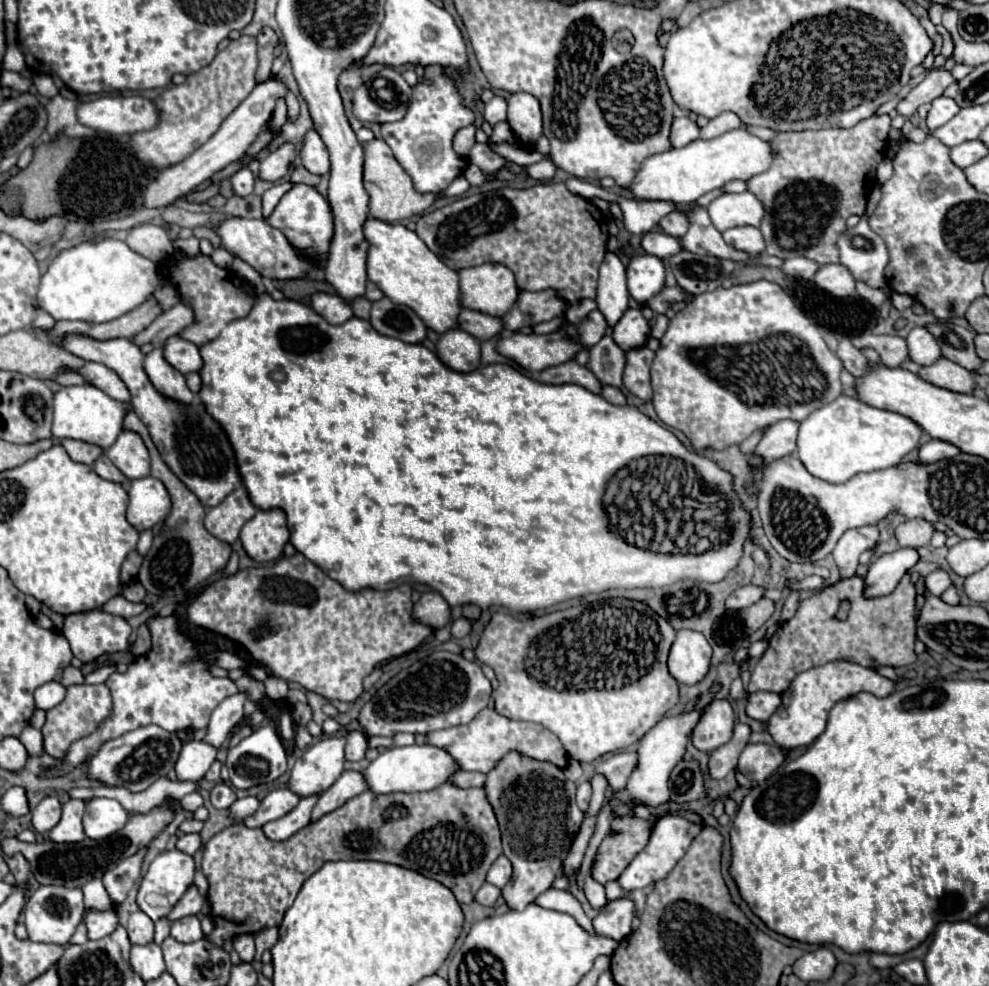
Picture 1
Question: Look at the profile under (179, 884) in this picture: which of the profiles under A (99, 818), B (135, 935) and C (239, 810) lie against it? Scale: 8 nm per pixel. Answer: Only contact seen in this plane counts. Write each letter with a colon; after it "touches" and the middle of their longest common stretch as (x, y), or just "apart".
A: apart
B: touches (147, 915)
C: apart

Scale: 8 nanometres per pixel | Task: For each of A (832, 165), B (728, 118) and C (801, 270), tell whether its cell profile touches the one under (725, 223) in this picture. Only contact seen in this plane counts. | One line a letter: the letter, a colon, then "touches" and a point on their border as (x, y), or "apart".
A: touches (761, 202)
B: apart
C: apart

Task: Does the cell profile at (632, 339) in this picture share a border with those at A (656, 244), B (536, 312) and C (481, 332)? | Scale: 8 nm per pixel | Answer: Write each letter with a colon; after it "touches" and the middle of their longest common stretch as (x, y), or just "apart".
A: apart
B: apart
C: apart

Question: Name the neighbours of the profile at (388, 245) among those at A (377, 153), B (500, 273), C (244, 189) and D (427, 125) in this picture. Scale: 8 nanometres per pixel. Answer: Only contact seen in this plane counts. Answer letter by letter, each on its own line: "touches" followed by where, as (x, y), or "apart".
A: touches (386, 221)
B: touches (459, 289)
C: apart
D: apart

